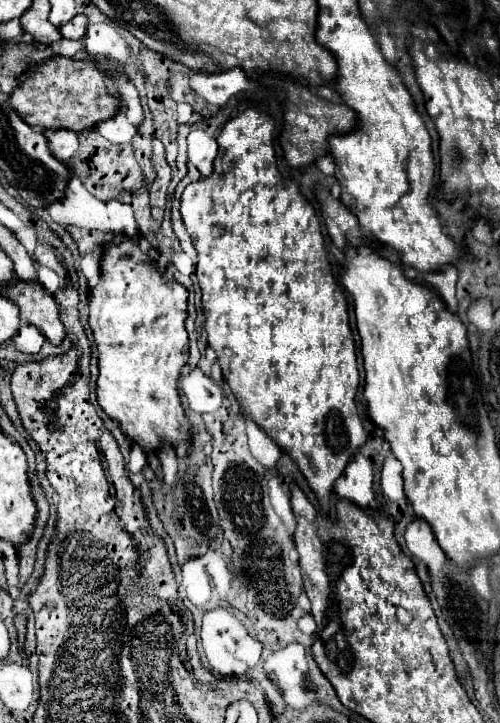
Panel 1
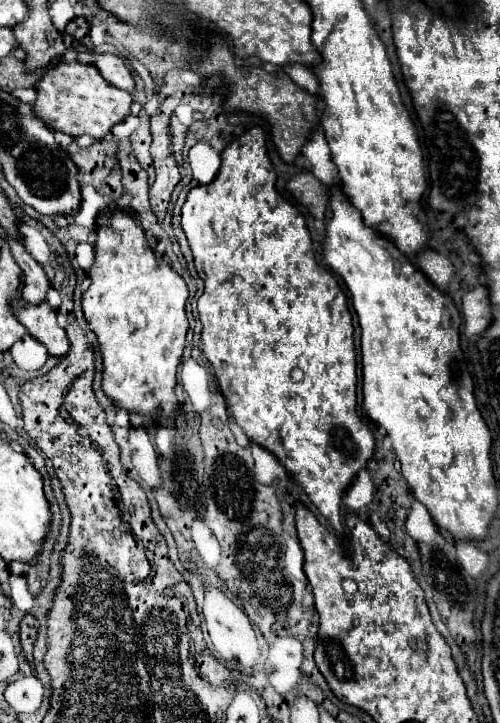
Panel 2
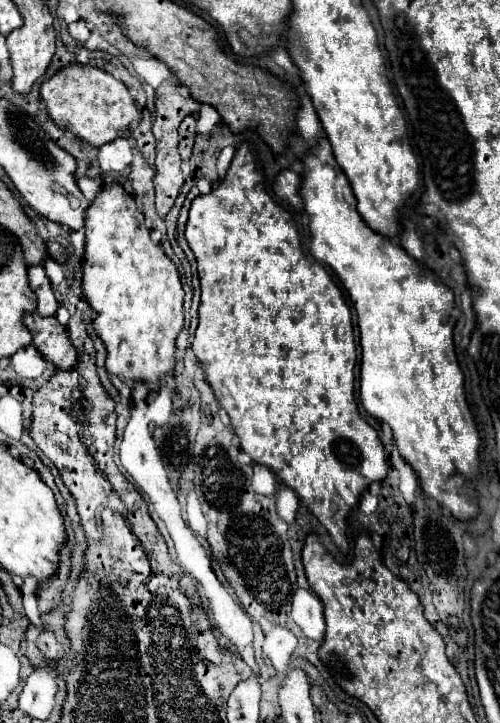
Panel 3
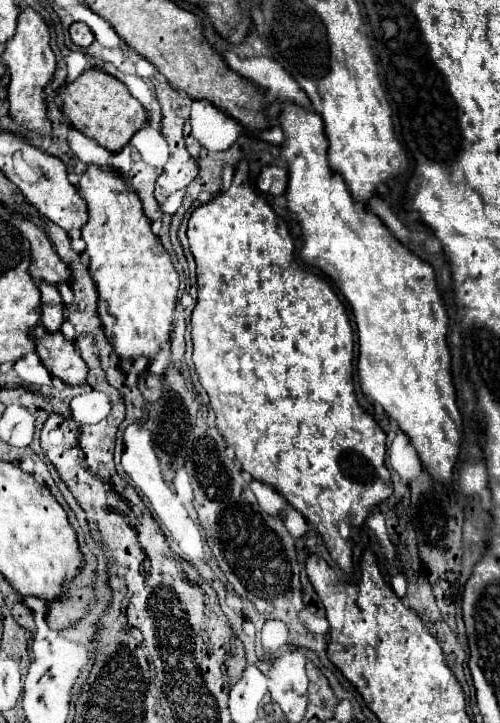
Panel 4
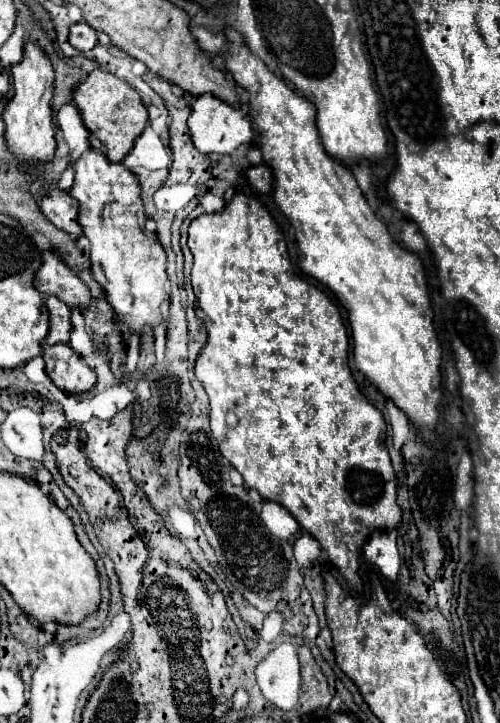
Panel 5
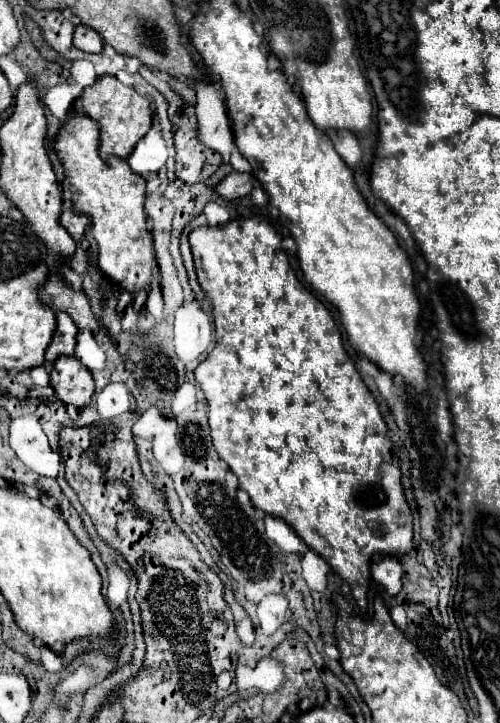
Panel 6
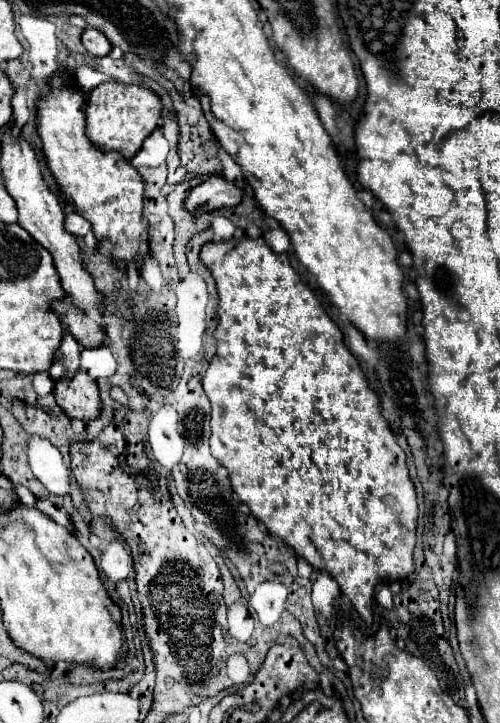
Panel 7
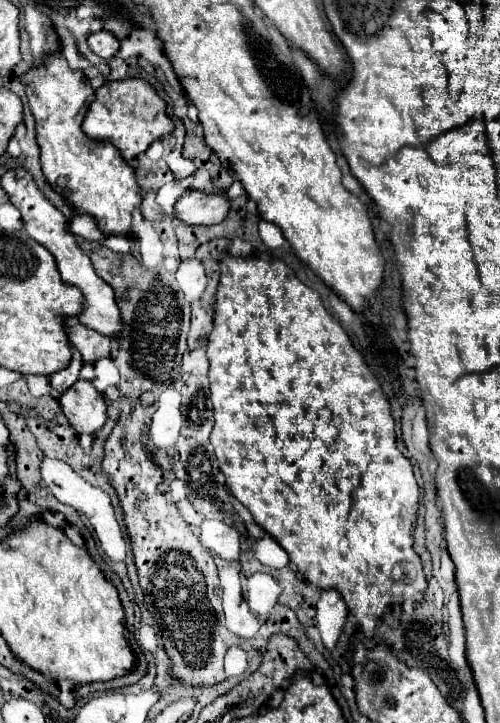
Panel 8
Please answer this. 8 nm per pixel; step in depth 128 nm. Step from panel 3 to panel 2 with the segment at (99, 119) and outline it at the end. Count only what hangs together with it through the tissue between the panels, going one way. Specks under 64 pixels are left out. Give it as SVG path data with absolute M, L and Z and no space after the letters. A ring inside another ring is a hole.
M58 62L36 84L38 98L34 102L34 116L44 120L50 128L64 132L72 138L88 134L92 138L104 138L116 122L122 122L130 114L132 96L110 82L106 82L98 68L82 62Z

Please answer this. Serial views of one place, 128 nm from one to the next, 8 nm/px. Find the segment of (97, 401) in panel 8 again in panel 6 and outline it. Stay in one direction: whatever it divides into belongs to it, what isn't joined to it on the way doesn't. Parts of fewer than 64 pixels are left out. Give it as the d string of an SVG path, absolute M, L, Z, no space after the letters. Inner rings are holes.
M60 356L58 360L54 360L50 386L56 390L62 402L76 408L90 404L90 398L94 394L94 380L90 370L74 356Z

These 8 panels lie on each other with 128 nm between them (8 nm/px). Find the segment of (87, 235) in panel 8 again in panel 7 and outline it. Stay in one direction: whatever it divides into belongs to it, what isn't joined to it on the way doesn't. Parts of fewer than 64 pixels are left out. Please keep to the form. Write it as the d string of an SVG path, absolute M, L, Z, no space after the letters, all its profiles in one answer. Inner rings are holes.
M70 212L70 214L66 214L66 230L68 230L70 234L82 238L82 236L86 236L86 232L90 230L90 222L88 222L86 218L82 218L80 214Z

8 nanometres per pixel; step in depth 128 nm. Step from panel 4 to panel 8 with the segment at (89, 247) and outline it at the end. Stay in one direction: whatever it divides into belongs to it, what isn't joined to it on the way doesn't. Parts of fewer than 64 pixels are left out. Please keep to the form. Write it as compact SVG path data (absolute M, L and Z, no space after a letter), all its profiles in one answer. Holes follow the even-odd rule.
M62 52L46 56L46 62L22 76L30 110L36 118L36 142L40 146L42 172L50 186L68 198L70 206L96 218L104 236L130 236L132 212L142 202L134 168L110 142L94 142L82 132L82 118L94 100L94 90L82 70L70 70Z

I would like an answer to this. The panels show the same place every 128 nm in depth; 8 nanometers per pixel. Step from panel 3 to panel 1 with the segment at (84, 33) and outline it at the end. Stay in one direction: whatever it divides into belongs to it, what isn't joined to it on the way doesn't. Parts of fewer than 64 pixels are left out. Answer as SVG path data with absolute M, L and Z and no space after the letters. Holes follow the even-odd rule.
M78 14L74 16L70 22L66 22L64 26L60 26L60 32L62 32L62 38L68 38L68 40L80 40L86 32L86 24L88 24L88 18L84 14Z

